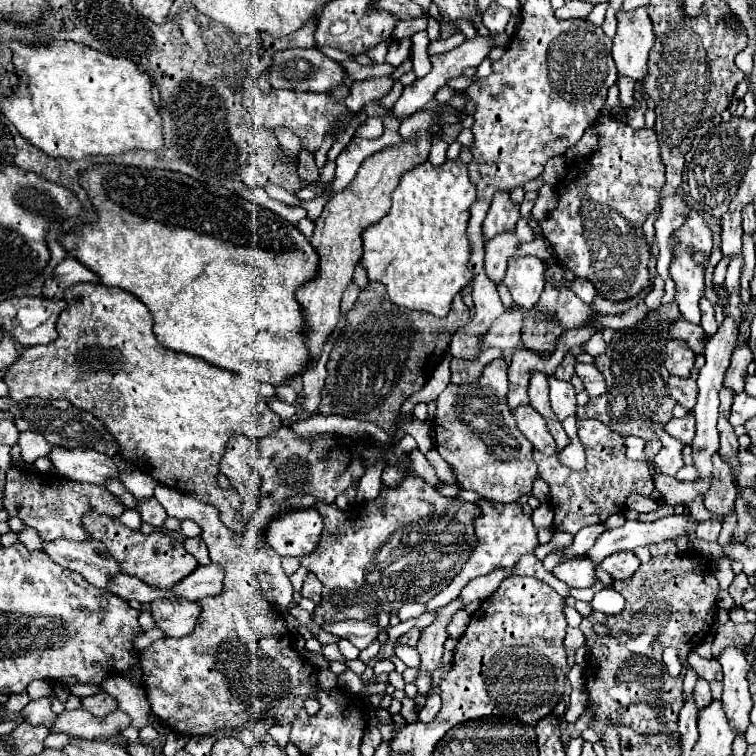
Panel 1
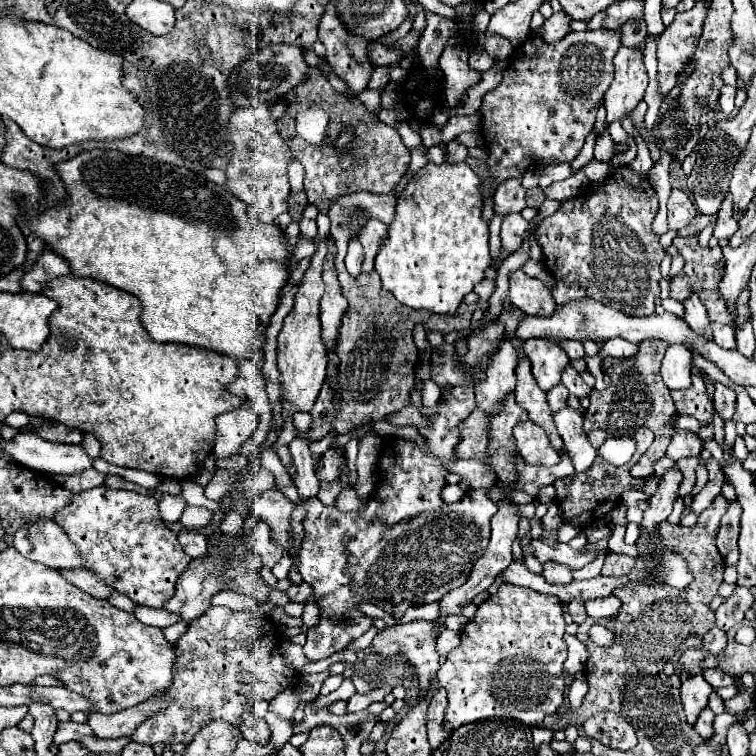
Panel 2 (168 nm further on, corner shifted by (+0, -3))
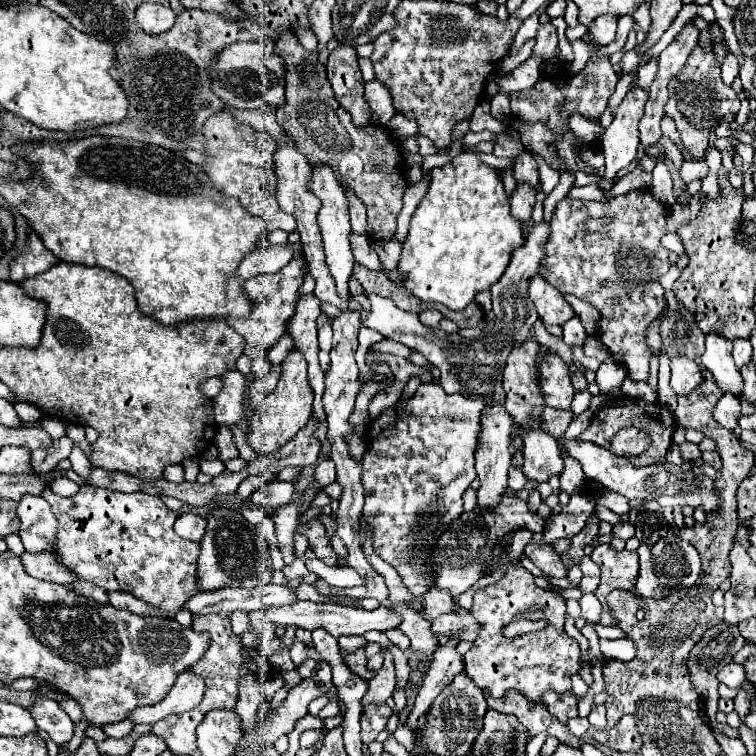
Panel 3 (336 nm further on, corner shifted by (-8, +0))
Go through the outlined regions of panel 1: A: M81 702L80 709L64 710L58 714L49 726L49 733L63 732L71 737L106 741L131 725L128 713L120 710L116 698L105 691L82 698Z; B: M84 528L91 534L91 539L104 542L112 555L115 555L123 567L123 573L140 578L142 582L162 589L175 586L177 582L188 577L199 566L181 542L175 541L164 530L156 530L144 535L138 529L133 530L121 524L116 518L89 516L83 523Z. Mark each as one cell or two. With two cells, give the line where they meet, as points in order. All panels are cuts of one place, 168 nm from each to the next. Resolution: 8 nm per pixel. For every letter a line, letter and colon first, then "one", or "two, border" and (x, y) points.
A: two, border (81, 708), (86, 708), (99, 717), (107, 716), (119, 710)
B: one

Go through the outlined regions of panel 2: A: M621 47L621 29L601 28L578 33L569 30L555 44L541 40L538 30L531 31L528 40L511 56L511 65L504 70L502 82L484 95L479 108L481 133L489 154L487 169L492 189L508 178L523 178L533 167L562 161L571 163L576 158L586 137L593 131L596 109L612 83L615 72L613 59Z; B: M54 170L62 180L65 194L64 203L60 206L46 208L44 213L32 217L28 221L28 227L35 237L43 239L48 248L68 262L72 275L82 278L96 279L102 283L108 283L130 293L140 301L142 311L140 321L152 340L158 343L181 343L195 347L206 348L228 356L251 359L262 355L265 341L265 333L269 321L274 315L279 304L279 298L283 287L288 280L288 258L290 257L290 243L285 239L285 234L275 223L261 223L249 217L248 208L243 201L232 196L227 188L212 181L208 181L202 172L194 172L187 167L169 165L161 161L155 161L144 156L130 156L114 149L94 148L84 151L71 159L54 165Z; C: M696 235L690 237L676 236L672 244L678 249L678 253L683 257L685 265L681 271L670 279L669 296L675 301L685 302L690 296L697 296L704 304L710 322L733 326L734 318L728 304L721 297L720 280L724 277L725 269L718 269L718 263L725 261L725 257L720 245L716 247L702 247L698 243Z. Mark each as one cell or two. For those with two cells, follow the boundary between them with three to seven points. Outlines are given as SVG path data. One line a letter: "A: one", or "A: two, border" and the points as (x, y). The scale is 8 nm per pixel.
A: one
B: one
C: one

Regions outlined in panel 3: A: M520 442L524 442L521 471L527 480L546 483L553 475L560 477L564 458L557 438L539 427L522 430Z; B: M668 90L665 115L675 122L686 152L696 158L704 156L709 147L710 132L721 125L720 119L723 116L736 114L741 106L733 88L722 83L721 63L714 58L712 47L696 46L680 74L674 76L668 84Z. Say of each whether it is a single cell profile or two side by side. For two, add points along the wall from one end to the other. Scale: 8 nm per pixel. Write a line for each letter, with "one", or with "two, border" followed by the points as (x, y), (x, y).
A: one
B: one

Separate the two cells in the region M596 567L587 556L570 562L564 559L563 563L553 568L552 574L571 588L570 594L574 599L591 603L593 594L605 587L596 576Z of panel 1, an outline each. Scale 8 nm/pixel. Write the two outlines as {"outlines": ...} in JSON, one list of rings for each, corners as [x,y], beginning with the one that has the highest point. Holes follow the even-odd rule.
{"outlines":[[[[587,556],[570,562],[564,559],[563,563],[553,568],[552,574],[570,588],[587,589],[599,582],[596,567],[597,565]]],[[[599,581],[597,583],[597,585],[592,586],[592,587],[587,588],[587,589],[571,588],[570,594],[577,601],[583,600],[583,602],[591,603],[591,600],[593,598],[593,594],[596,594],[596,592],[599,592],[602,587],[605,587],[605,585]]]]}

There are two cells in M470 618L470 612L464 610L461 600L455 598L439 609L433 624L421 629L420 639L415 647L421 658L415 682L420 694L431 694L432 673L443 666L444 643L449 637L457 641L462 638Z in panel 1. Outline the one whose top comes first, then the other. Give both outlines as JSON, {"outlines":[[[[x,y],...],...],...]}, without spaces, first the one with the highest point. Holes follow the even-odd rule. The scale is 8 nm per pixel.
{"outlines":[[[[455,598],[452,602],[439,609],[436,620],[428,627],[421,629],[420,639],[417,642],[421,664],[415,686],[420,694],[431,694],[432,673],[442,667],[442,654],[444,654],[444,643],[447,638],[447,625],[449,618],[461,609],[461,600]]],[[[463,606],[461,609],[457,610],[455,614],[452,614],[447,625],[448,636],[457,641],[462,638],[464,631],[470,623],[470,618],[470,612],[464,610]]]]}

